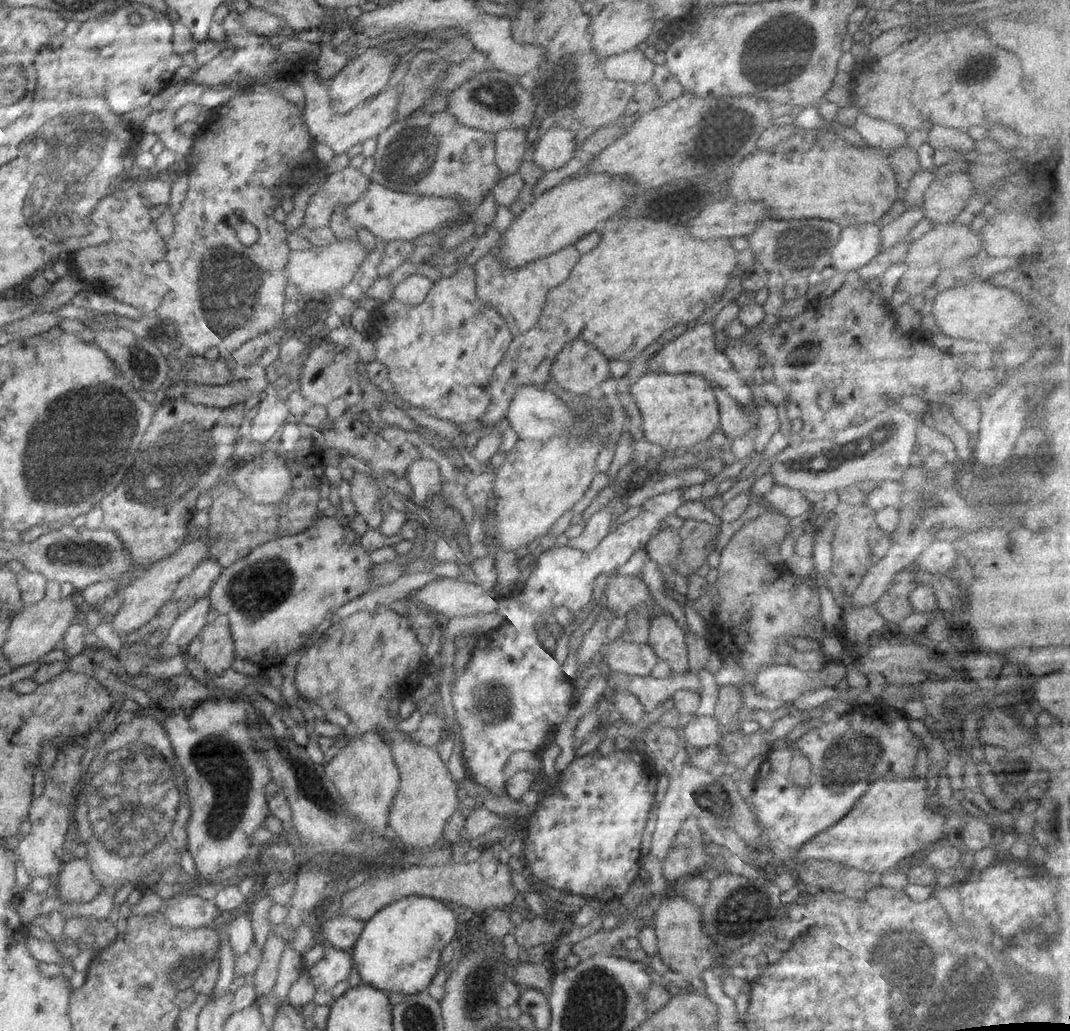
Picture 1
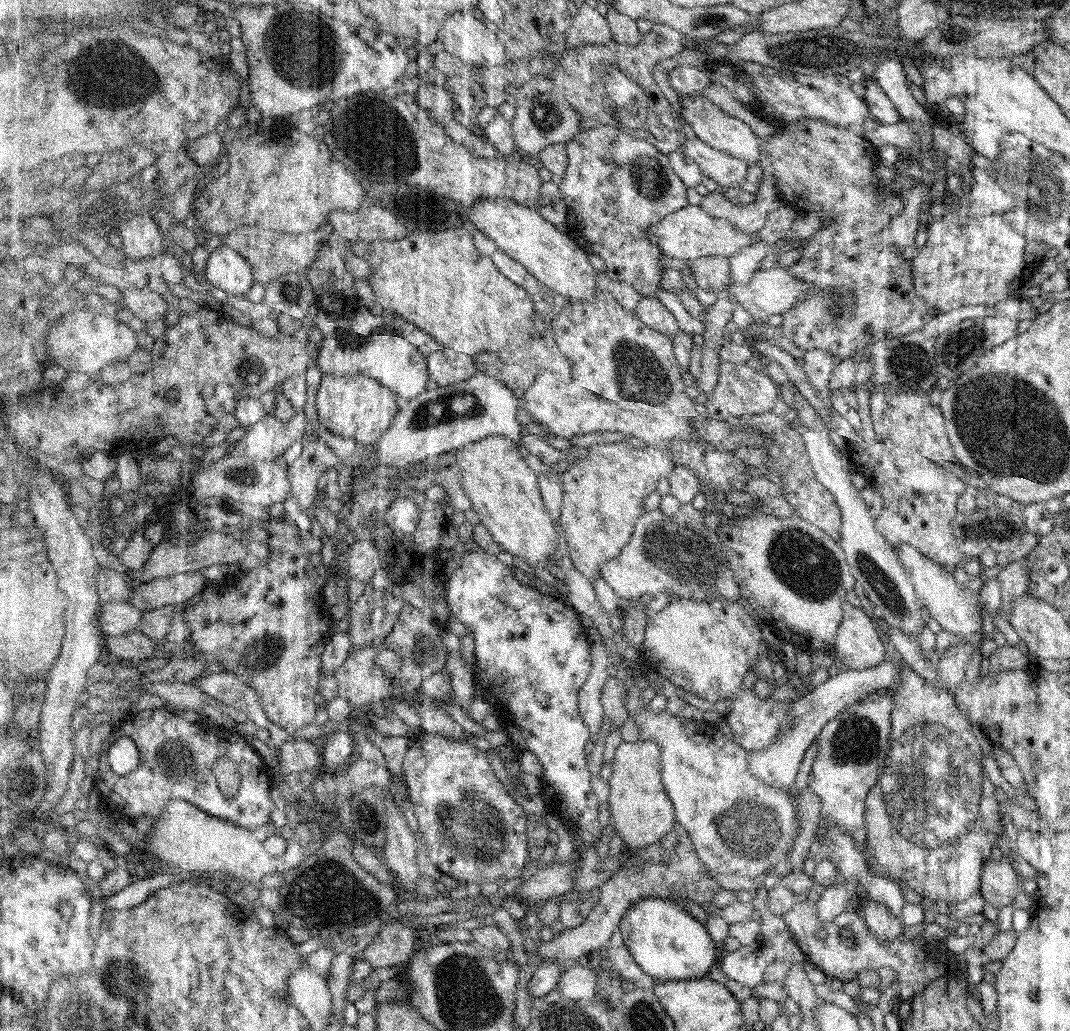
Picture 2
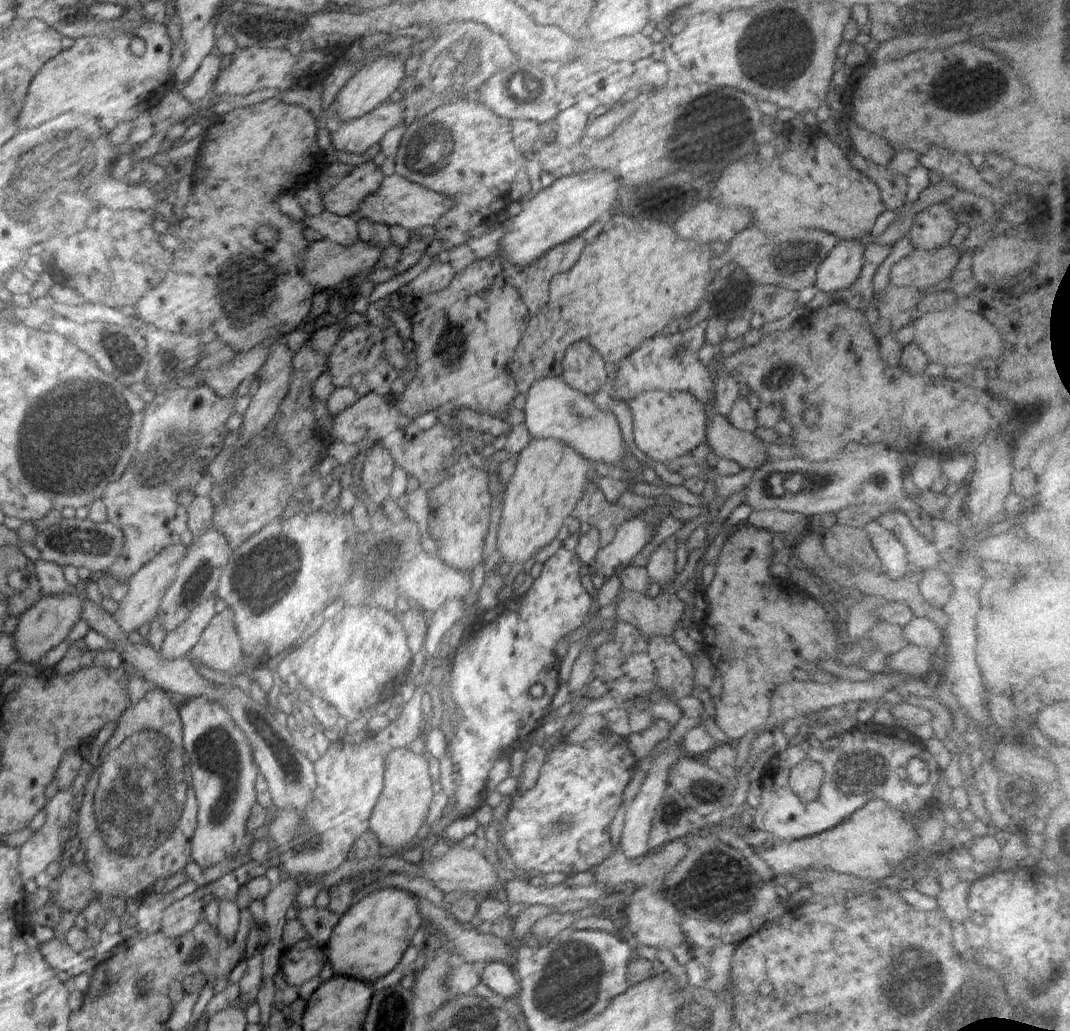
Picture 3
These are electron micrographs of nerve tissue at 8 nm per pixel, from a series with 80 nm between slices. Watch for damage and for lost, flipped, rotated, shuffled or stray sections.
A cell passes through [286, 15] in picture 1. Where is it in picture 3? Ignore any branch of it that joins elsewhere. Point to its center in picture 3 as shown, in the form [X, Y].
[309, 0]

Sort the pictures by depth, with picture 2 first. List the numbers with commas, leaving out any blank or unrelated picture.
2, 3, 1

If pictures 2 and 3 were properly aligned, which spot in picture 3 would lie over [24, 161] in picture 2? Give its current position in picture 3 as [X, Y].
[1051, 166]

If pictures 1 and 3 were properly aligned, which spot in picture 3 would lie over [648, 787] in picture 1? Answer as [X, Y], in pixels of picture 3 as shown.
[624, 763]

